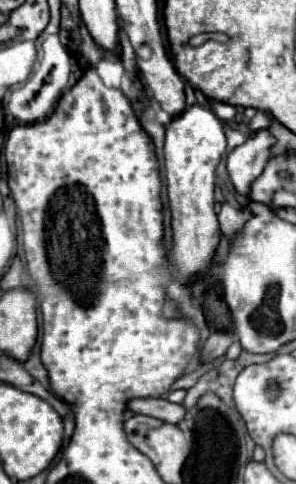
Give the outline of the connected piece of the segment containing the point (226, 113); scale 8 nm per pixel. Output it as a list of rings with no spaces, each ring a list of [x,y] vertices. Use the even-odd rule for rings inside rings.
[[[208,99],[208,103],[214,113],[223,121],[233,121],[236,116],[236,107],[232,105],[213,101],[212,99]]]

